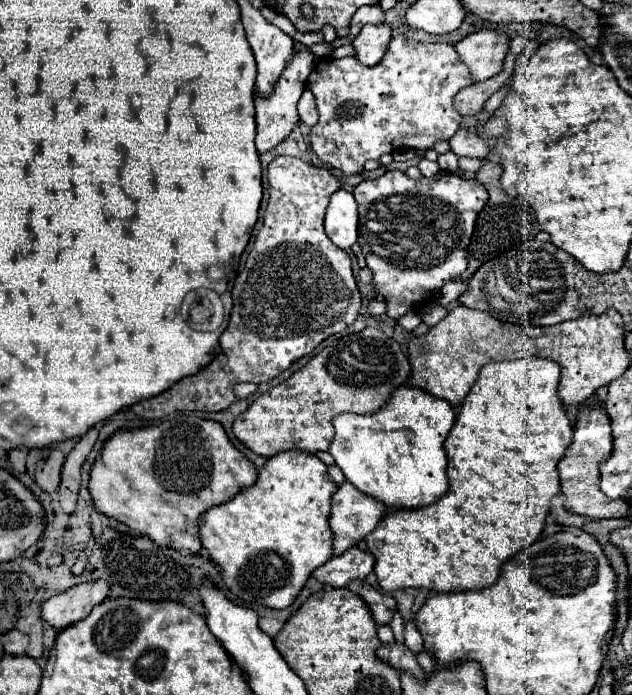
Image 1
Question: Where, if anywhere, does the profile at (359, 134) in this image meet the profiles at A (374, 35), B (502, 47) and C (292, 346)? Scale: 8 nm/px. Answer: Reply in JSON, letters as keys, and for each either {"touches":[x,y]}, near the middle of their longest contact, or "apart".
{"A":{"touches":[377,62]},"B":{"touches":[464,63]},"C":{"touches":[330,168]}}

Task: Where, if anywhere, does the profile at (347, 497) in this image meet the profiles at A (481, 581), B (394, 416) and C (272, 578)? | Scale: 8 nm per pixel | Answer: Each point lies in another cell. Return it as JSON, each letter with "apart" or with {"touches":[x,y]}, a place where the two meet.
{"A":{"touches":[376,526]},"B":{"touches":[368,495]},"C":{"touches":[329,524]}}

